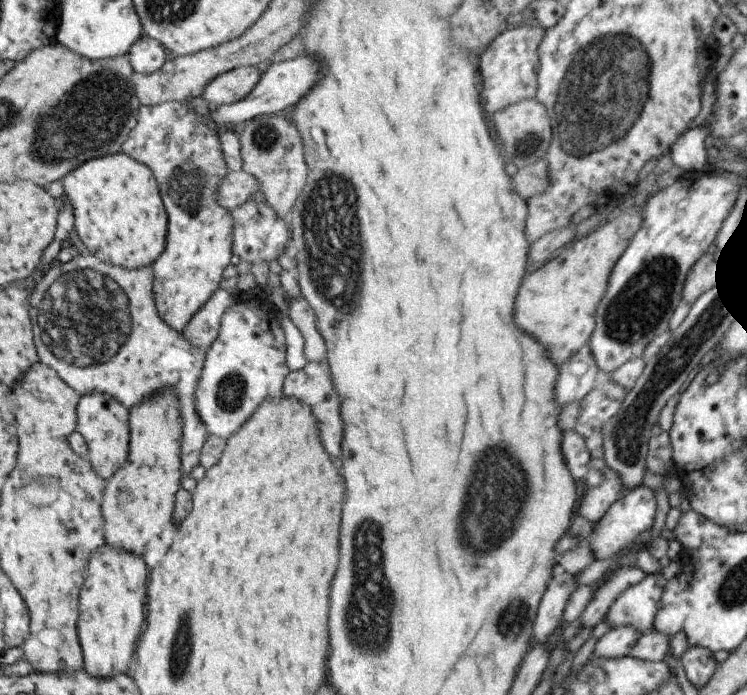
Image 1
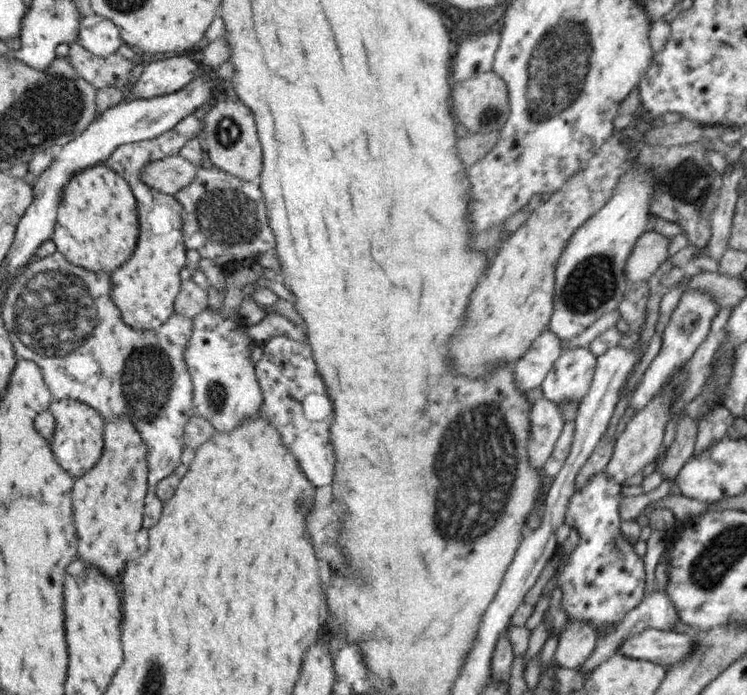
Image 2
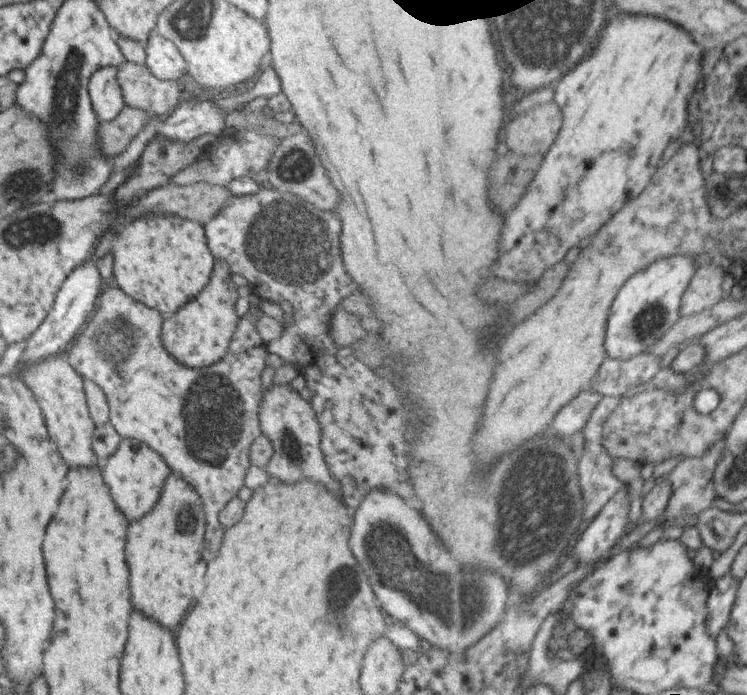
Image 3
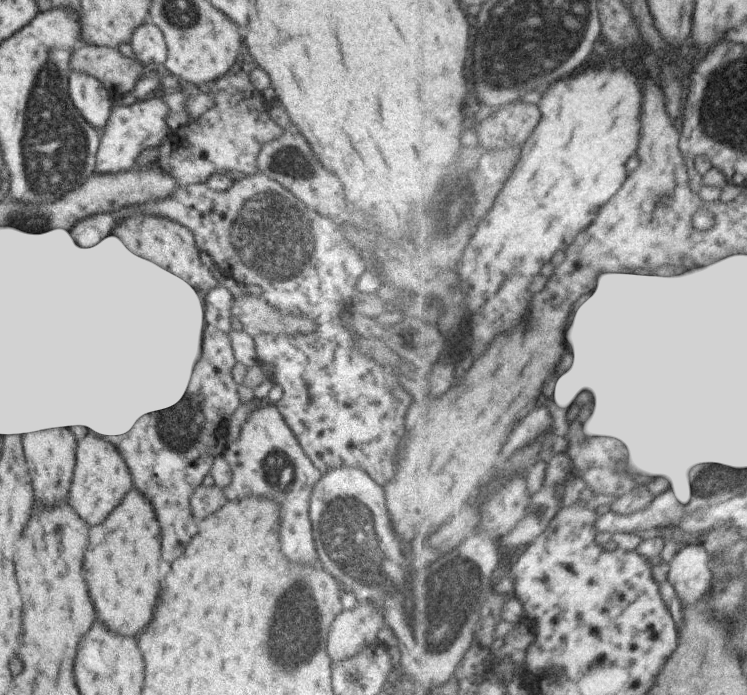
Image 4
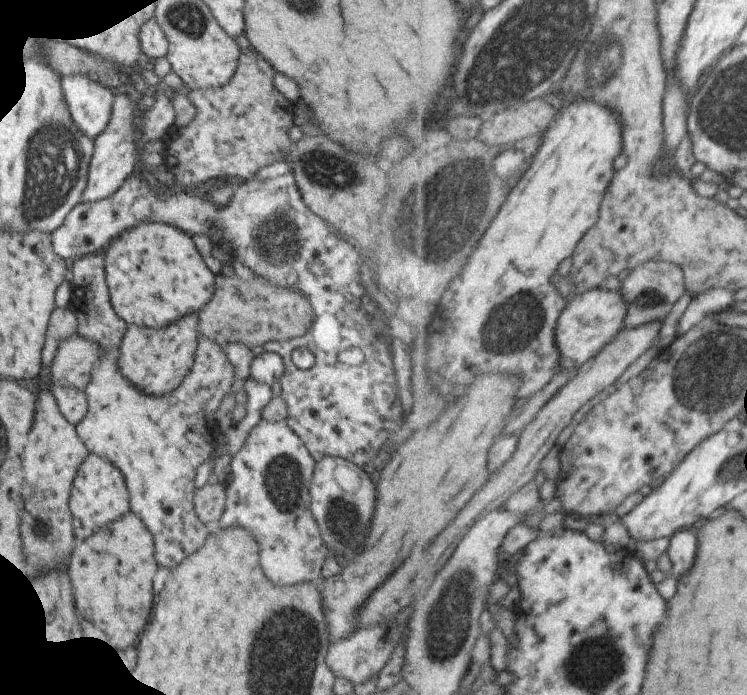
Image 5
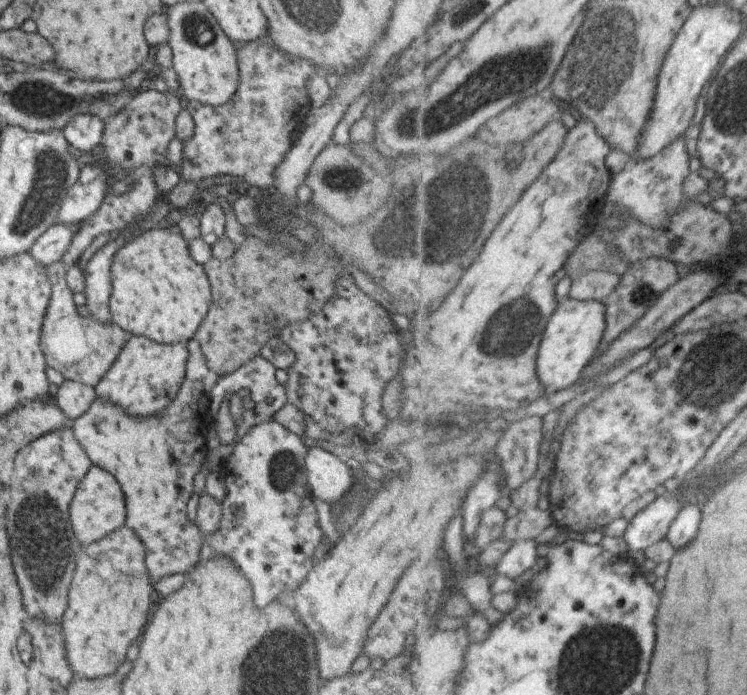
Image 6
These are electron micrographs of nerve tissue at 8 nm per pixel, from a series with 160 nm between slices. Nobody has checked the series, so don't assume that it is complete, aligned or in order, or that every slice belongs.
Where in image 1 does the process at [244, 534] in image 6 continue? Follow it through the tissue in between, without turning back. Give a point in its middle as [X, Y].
[245, 365]

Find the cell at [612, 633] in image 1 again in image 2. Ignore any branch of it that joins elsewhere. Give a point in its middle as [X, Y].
[579, 640]

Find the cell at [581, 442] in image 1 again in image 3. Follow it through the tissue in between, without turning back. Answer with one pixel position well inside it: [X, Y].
[595, 465]

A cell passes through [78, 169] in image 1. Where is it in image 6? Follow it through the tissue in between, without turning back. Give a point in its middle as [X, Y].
[158, 291]

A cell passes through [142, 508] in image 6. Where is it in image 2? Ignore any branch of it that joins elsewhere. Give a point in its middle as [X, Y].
[62, 318]

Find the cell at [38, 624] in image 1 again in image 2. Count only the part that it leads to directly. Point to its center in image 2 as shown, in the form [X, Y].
[28, 538]

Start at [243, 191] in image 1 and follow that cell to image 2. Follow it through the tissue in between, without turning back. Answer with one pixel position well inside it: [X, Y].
[170, 176]

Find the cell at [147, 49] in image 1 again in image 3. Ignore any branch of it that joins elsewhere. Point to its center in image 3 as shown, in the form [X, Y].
[163, 59]

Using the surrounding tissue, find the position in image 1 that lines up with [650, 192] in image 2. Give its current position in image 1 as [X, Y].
[686, 226]

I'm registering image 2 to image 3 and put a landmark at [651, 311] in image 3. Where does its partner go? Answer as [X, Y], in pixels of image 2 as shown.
[592, 282]

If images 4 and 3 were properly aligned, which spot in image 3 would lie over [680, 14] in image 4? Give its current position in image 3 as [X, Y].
[696, 10]

